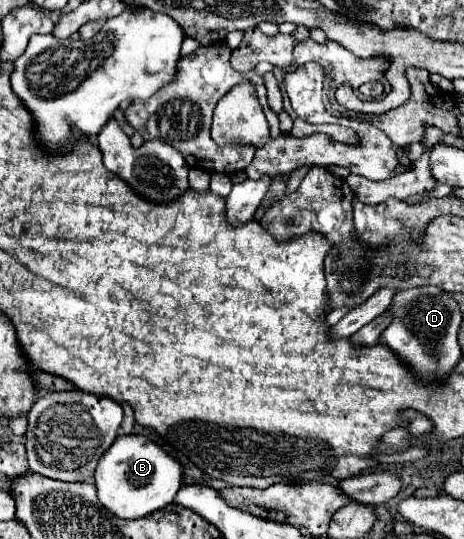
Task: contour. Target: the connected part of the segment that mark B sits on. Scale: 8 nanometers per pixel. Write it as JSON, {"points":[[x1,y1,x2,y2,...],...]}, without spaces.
{"points":[[119,435,99,459,95,487,99,501,121,519,141,519,169,505,183,481,183,465,145,435]]}

